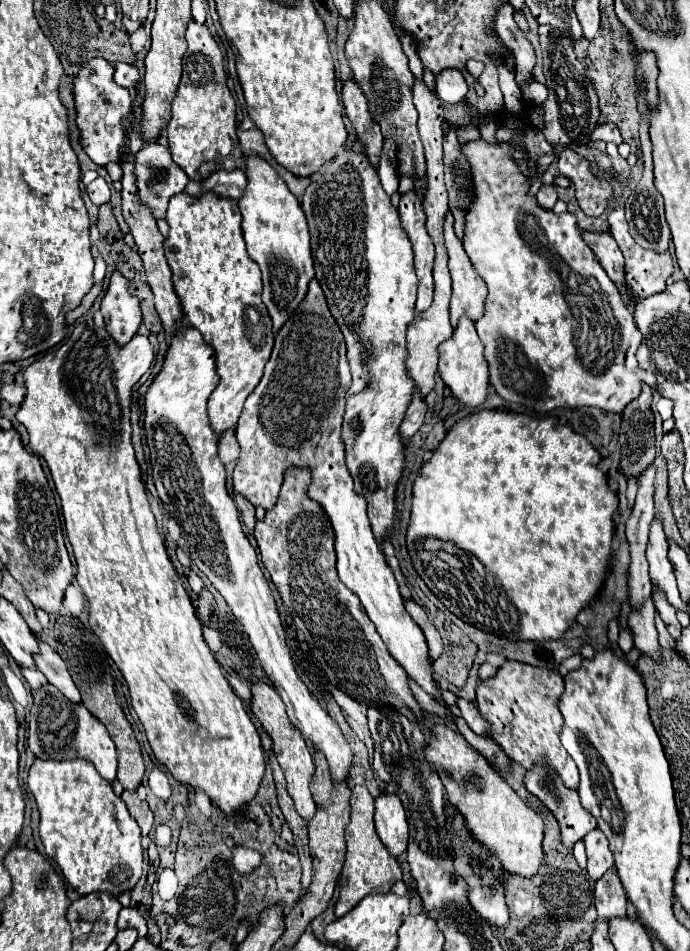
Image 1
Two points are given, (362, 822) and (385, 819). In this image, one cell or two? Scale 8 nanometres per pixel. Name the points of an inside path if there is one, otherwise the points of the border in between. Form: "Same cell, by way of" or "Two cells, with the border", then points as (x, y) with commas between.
Two cells, with the border (375, 797), (375, 814), (373, 819), (376, 832), (384, 846), (388, 849), (388, 852), (398, 860)

